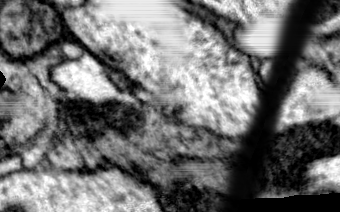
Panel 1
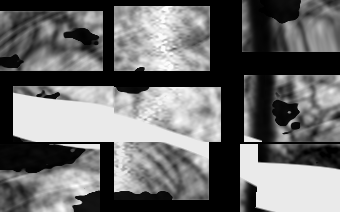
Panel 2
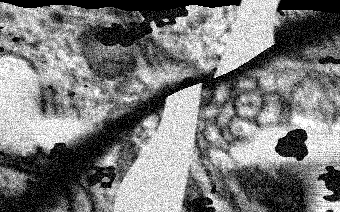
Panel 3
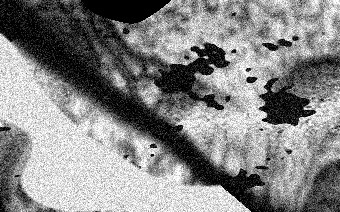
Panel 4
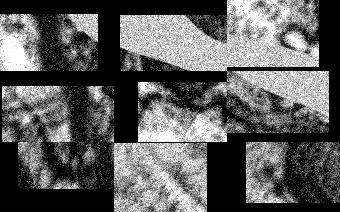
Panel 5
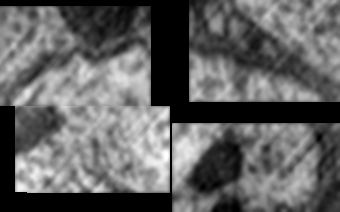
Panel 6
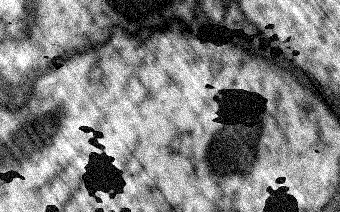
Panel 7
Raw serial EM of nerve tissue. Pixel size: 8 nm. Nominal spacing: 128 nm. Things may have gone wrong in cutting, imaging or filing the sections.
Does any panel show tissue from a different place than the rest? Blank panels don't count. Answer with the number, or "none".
none

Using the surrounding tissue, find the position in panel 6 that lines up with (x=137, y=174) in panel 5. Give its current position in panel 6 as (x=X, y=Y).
(x=137, y=116)

